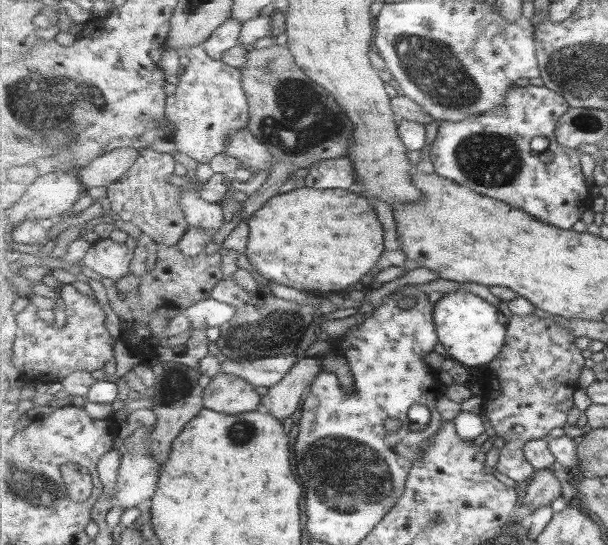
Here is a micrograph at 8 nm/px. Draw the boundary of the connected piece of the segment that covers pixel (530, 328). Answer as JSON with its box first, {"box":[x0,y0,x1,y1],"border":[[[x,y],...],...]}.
{"box":[483,313,586,482],"border":[[[536,313],[529,317],[513,315],[509,326],[509,337],[502,353],[490,364],[487,375],[492,377],[490,401],[483,408],[496,434],[505,438],[506,444],[501,449],[501,456],[496,468],[516,482],[528,481],[537,473],[534,464],[526,457],[525,447],[530,441],[549,438],[558,427],[566,427],[572,409],[576,407],[574,395],[580,389],[580,375],[586,368],[586,357],[576,345],[578,337],[565,329],[554,316]]]}

